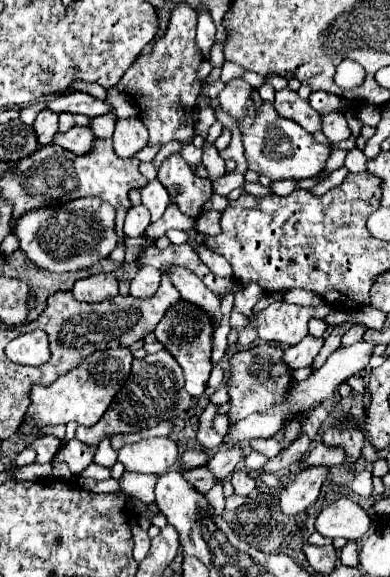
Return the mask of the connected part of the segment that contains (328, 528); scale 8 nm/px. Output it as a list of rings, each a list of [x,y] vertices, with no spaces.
[[[343,497],[321,511],[315,529],[331,539],[361,539],[371,527],[369,515],[349,497]]]

